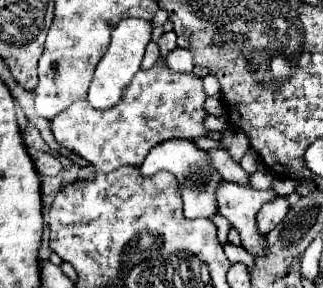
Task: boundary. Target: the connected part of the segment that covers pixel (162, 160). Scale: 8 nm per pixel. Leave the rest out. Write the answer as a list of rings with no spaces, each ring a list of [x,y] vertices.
[[[167,140],[165,144],[153,146],[153,152],[149,152],[145,164],[141,164],[139,170],[143,176],[153,176],[155,172],[161,170],[171,172],[179,180],[181,190],[185,192],[187,218],[197,218],[197,216],[209,218],[217,210],[215,188],[221,182],[221,176],[217,176],[217,172],[209,168],[209,160],[205,158],[203,150],[199,150],[191,140]]]

